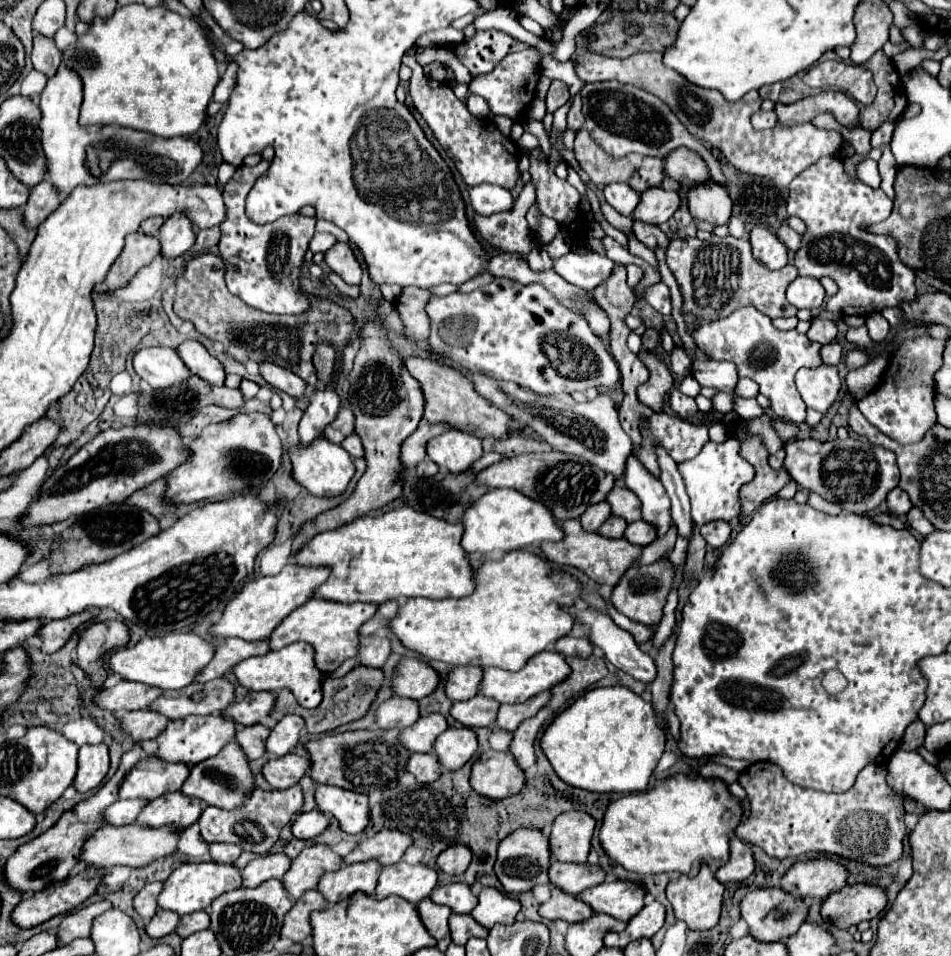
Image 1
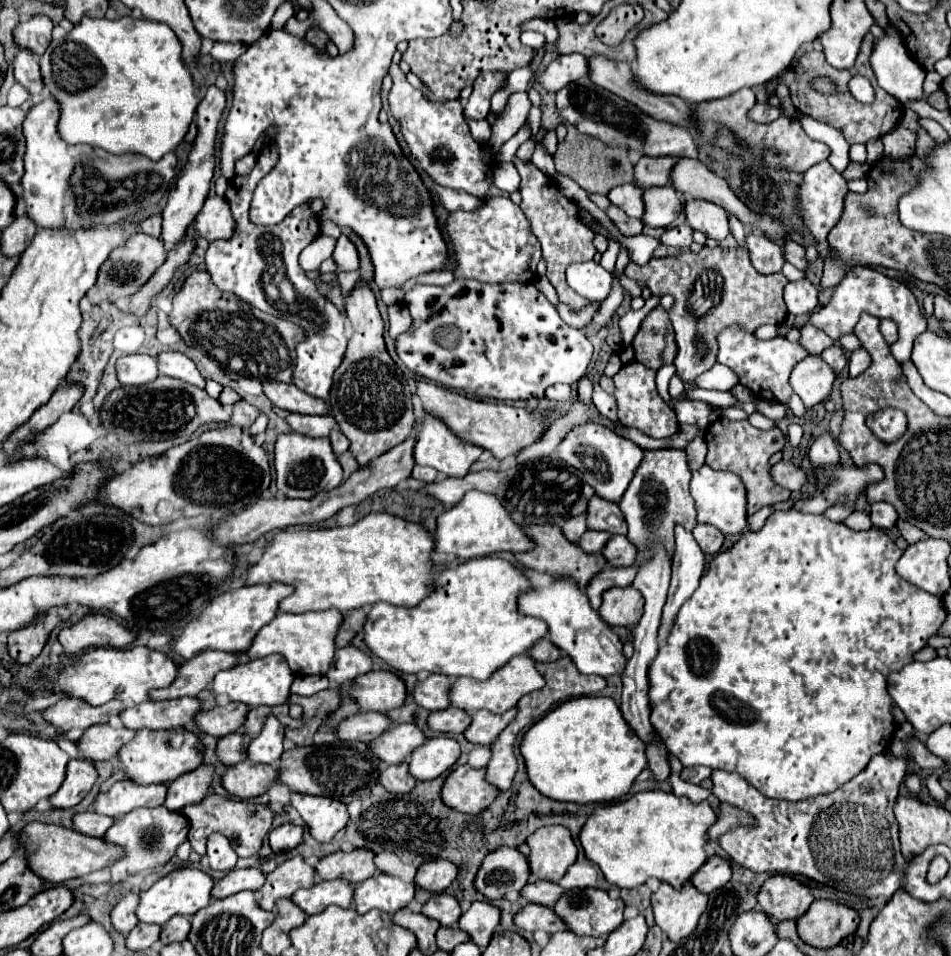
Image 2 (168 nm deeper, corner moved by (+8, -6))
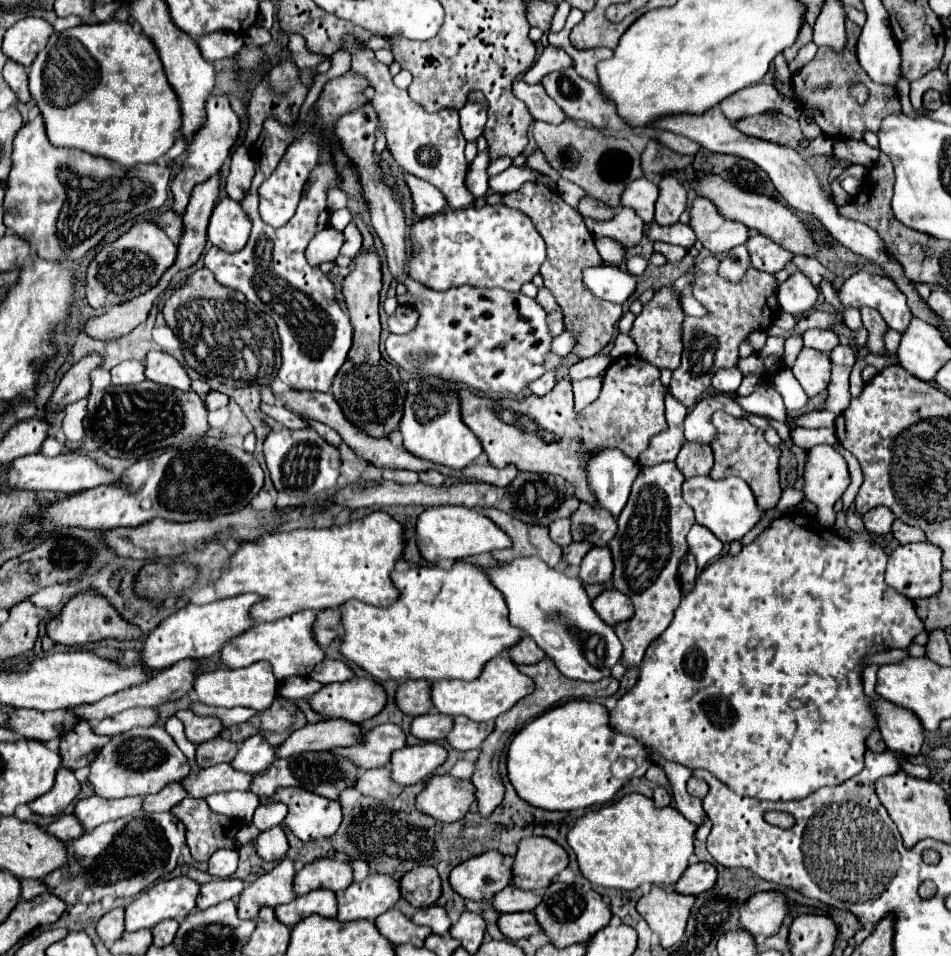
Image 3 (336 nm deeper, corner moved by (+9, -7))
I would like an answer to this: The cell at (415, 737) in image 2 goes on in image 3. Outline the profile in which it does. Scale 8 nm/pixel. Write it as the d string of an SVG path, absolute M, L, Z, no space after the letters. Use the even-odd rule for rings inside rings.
M381 724L365 734L365 738L347 748L335 748L335 754L351 758L359 768L389 766L389 756L405 748L405 732L397 724Z

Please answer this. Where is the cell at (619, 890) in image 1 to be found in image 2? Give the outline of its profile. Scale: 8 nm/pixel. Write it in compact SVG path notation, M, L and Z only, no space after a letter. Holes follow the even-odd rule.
M594 887L564 891L552 911L572 933L590 937L608 935L624 921L624 903L610 899L606 891Z

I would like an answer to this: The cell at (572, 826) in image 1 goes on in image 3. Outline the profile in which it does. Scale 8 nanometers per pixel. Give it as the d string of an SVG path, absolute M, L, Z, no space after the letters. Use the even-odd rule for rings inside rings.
M523 838L515 854L513 884L523 890L545 890L567 864L567 852L551 838Z

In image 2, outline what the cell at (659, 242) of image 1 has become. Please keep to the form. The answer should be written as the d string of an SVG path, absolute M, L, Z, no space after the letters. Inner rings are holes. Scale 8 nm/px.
M610 205L610 207L606 209L606 215L608 215L608 219L620 229L622 235L638 235L638 233L642 233L642 227L644 227L642 219L628 217L620 207Z

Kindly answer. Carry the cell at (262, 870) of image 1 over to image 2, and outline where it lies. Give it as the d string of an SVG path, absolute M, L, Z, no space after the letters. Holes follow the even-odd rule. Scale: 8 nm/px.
M234 869L224 879L216 881L212 889L212 897L222 899L228 895L234 895L238 891L258 891L262 883L266 881L266 875L260 869Z

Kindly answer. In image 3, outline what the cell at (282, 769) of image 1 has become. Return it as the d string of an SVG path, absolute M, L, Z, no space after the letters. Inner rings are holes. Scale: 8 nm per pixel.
M217 764L205 770L199 770L197 774L191 774L183 780L183 786L189 788L191 798L205 798L215 792L231 792L231 790L249 790L251 788L253 774L237 772L231 768L231 764Z

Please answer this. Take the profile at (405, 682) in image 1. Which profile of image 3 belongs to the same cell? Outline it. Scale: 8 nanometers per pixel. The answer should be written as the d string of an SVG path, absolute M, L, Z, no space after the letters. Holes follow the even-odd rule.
M351 678L341 684L323 686L317 694L313 694L309 698L309 704L315 712L323 714L325 718L347 718L351 722L361 724L361 722L377 716L385 708L387 694L385 694L383 686L379 682L375 682L373 678Z

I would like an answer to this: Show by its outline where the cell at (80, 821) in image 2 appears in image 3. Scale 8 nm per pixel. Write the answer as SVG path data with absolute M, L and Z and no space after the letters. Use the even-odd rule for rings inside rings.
M65 814L57 818L53 824L49 824L47 832L55 834L63 842L69 842L69 840L77 840L77 836L83 836L85 828L81 828L81 820L77 820L77 816Z

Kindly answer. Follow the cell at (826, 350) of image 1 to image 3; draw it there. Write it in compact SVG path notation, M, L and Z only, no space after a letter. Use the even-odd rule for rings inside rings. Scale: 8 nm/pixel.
M839 344L837 348L833 348L833 352L829 354L829 358L831 358L833 364L843 364L843 366L853 366L855 364L853 350L849 346L843 346L843 344Z

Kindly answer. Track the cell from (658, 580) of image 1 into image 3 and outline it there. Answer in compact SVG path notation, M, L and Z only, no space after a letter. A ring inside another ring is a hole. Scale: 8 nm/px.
M615 588L601 592L591 602L591 606L599 614L599 618L609 626L625 622L625 620L629 620L633 616L633 604L631 604L629 596L625 596L623 592L615 590Z

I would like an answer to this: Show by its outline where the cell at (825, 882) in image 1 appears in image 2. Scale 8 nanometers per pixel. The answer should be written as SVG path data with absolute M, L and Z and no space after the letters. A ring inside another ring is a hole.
M772 875L768 877L768 881L760 887L760 891L756 893L758 905L760 909L774 921L784 921L784 919L798 919L800 915L806 913L806 909L812 905L814 897L810 893L810 887L800 885L796 879L788 877L788 875Z

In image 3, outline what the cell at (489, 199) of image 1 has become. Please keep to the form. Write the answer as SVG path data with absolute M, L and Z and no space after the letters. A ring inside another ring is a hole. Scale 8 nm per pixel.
M405 174L405 180L407 180L407 186L413 194L415 214L433 216L433 214L449 208L449 204L445 204L445 196L441 196L439 188L433 188L429 182L425 182L413 174Z

